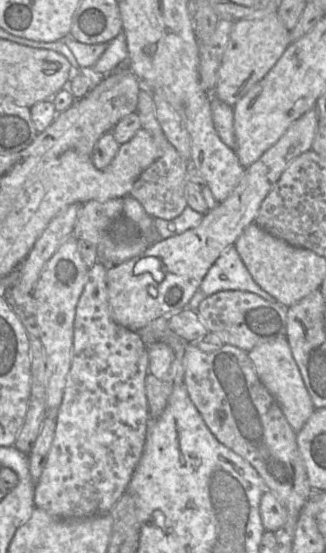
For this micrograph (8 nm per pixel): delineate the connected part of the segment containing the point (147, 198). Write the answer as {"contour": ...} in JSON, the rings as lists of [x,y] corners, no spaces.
{"contour":[[[144,85],[139,93],[137,113],[140,117],[141,128],[151,134],[160,150],[160,156],[140,174],[131,189],[130,195],[140,202],[146,213],[152,218],[172,220],[178,217],[188,206],[185,196],[188,162],[181,157],[164,135],[157,120],[152,91]]]}

